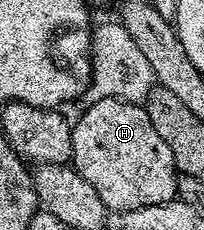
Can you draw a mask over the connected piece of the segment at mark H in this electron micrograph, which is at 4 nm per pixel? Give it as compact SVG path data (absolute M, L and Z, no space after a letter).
M103 98L88 105L73 124L72 167L99 194L110 213L159 206L174 199L179 175L171 146L151 126L144 107L126 100Z

